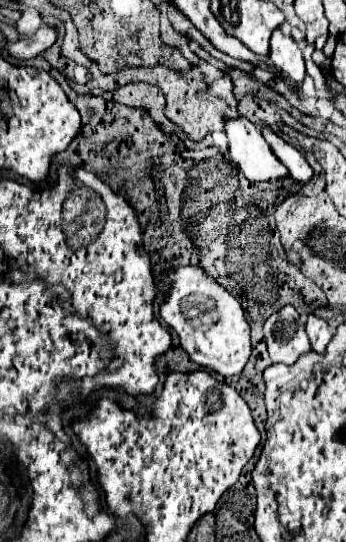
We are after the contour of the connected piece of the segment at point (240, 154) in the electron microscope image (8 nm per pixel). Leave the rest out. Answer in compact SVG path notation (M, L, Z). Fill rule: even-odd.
M247 118L227 120L225 134L229 138L231 160L251 182L275 182L289 176L289 170L273 154L261 130Z

